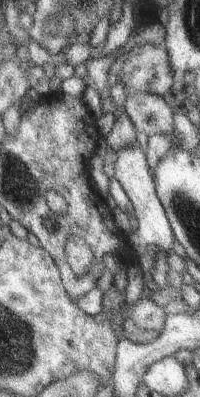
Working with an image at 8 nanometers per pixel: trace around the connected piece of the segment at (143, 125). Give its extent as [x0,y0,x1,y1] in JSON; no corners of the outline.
[123,93,178,150]

